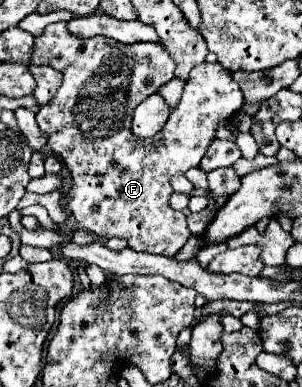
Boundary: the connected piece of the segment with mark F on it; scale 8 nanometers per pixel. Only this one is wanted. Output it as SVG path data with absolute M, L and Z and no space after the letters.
M59 21L47 25L43 35L35 37L31 63L49 65L63 73L61 89L47 105L41 107L41 111L37 113L37 123L49 137L49 151L67 165L73 177L67 211L83 229L99 235L101 239L121 237L127 239L129 247L135 251L173 257L187 243L191 233L187 229L185 215L169 207L169 195L173 193L171 177L185 173L191 167L199 167L199 161L215 139L217 125L233 117L241 109L243 91L233 81L231 73L219 63L197 65L191 71L189 81L185 83L181 103L175 107L175 111L171 111L164 127L155 137L151 137L151 141L143 141L131 133L131 113L143 99L157 93L161 85L173 79L175 71L175 63L159 43L123 45L105 37L77 39L71 37L65 23Z

